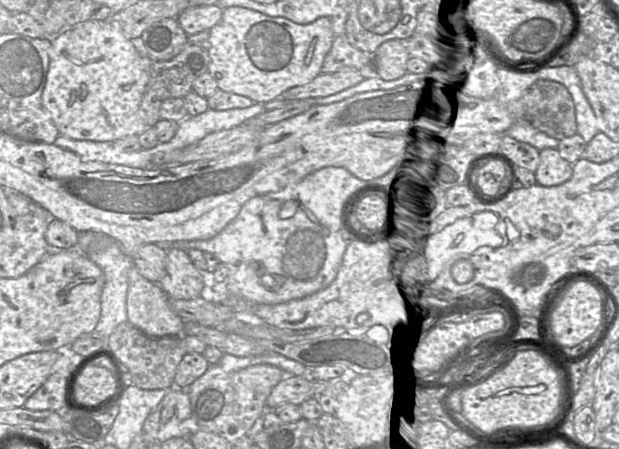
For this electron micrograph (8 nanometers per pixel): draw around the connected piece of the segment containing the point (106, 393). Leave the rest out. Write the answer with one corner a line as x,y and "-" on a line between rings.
97,364
86,366
74,386
74,397
84,407
100,407
113,400
119,392
116,376

